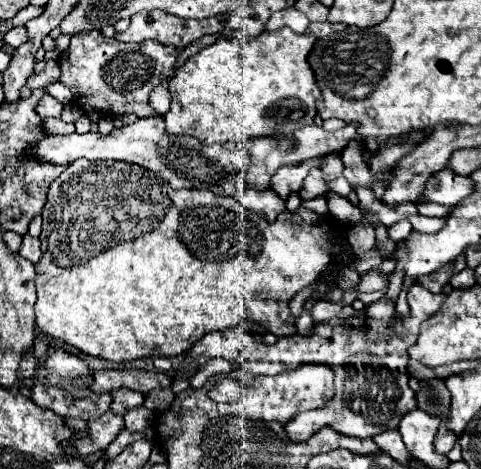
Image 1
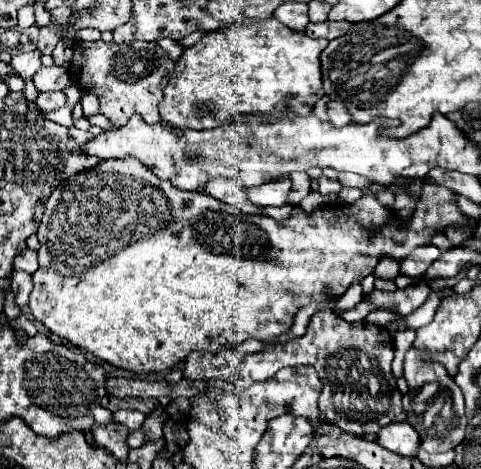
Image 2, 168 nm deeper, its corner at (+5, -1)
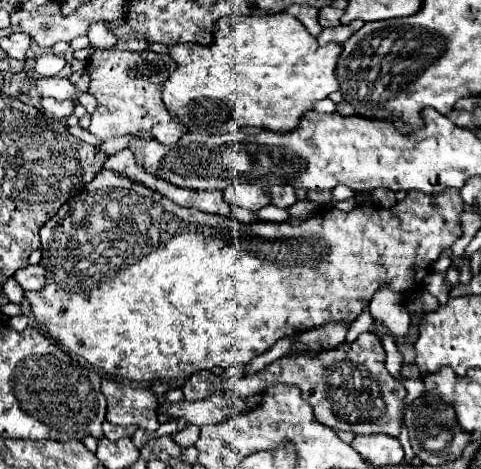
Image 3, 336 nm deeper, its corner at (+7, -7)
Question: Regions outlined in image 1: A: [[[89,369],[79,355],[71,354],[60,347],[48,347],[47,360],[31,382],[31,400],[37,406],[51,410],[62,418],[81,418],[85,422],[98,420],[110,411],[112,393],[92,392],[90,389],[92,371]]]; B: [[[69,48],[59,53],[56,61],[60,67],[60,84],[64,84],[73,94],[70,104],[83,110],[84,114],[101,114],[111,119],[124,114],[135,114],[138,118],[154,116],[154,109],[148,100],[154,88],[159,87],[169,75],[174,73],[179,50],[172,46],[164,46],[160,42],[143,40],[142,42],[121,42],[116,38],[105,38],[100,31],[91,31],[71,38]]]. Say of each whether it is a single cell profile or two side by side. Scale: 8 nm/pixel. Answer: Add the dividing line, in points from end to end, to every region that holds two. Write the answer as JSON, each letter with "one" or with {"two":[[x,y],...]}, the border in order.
{"A":"one","B":"one"}

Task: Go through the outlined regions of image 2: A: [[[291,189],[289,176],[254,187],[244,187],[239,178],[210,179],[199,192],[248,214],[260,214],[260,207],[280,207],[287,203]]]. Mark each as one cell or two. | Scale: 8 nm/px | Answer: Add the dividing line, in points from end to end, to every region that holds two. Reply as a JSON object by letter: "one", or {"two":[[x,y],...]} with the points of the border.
{"A":{"two":[[244,187],[243,192],[245,196],[259,207]]}}

